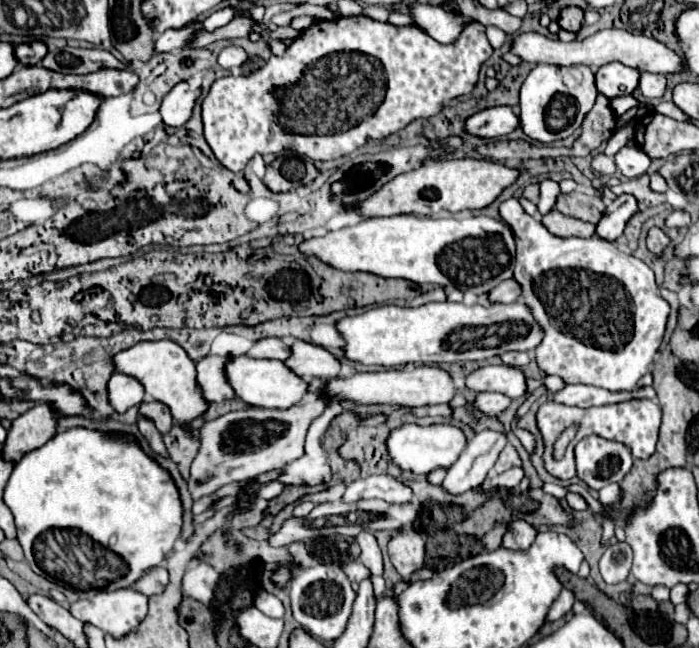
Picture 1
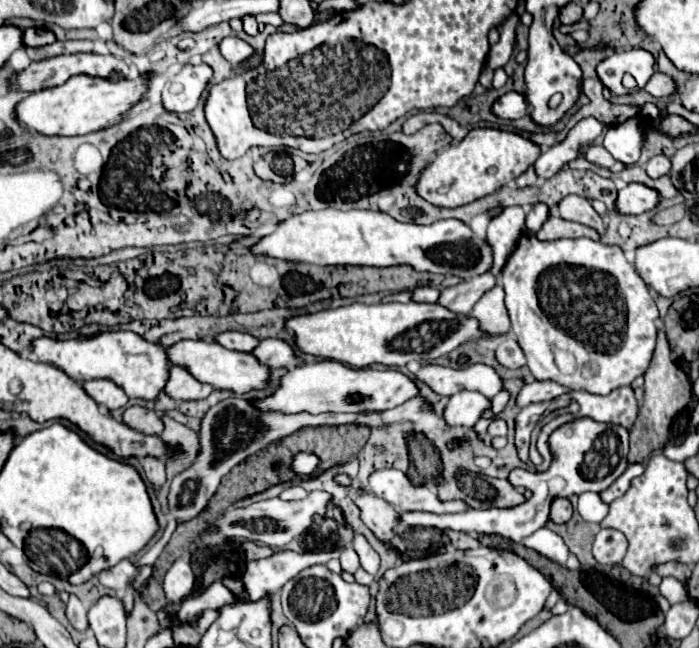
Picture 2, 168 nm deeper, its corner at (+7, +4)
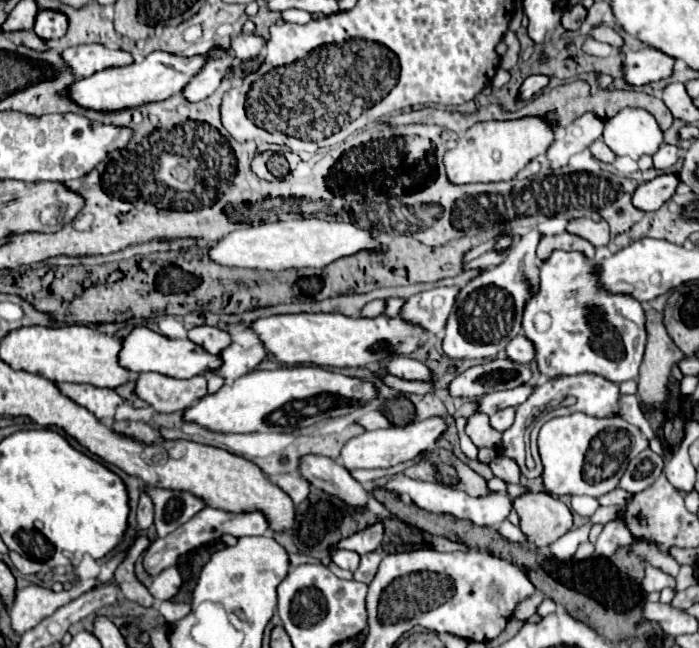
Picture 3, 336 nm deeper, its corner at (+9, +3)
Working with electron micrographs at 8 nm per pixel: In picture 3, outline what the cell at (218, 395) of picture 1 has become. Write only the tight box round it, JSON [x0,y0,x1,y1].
[136,372,208,412]

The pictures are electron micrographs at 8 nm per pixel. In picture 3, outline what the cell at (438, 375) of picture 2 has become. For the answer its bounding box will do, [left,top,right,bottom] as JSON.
[386,358,434,384]

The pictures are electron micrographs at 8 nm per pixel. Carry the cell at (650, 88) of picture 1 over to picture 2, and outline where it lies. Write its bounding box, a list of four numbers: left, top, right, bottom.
[644,71,676,97]

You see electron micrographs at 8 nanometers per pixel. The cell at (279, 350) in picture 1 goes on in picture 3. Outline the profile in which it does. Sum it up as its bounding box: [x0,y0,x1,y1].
[188,326,232,354]

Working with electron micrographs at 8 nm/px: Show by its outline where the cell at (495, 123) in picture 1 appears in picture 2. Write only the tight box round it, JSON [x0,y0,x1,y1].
[492,91,528,119]

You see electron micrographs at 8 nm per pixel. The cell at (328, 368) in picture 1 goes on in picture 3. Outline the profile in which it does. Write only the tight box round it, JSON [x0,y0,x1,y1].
[218,344,268,378]

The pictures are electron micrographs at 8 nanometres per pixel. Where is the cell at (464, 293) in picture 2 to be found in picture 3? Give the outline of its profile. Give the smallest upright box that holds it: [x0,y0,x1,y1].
[400,286,458,334]

